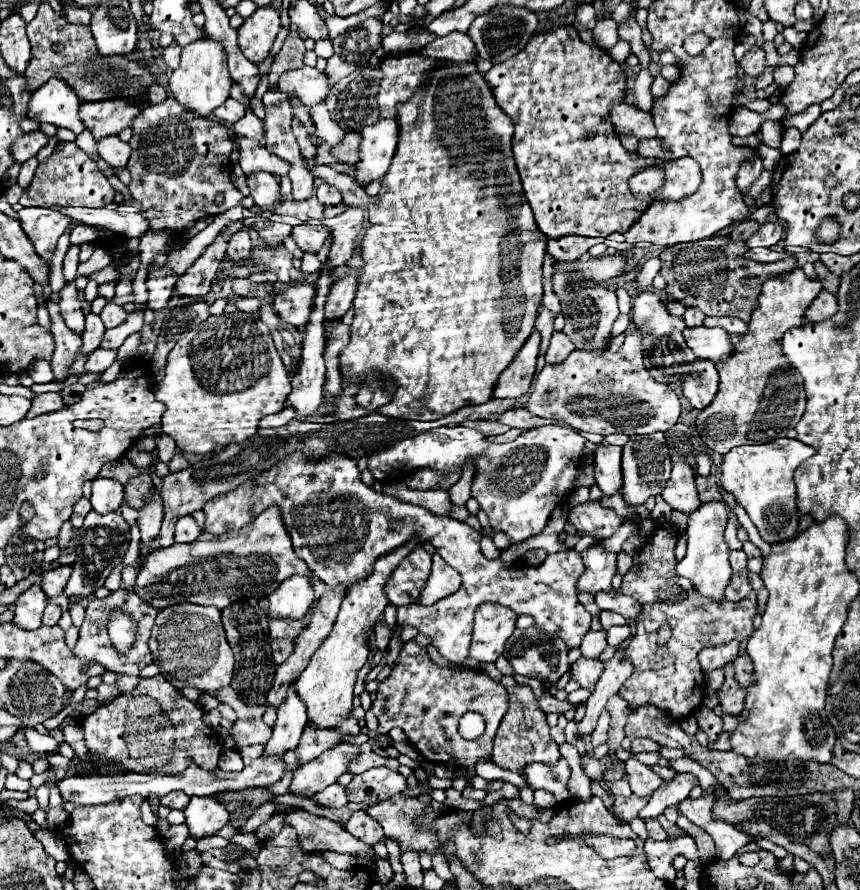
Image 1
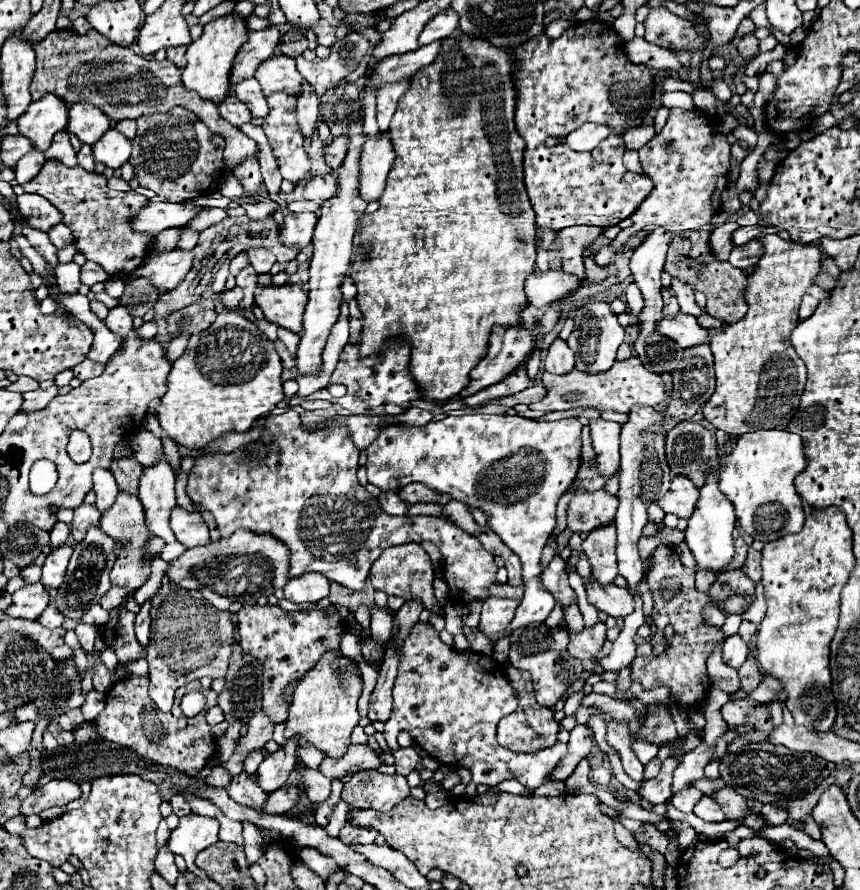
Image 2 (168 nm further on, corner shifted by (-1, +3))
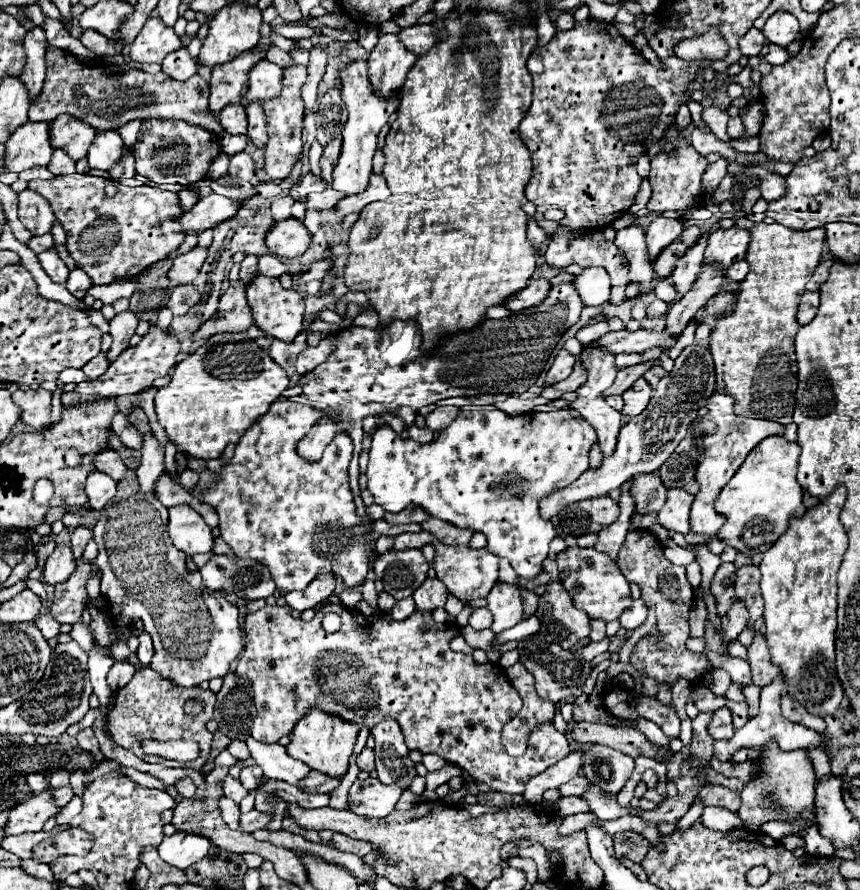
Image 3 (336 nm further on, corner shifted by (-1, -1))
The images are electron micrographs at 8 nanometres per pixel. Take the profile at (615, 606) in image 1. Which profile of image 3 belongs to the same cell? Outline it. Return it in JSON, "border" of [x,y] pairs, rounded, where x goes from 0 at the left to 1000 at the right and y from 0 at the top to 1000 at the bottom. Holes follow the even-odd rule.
{"border":[[[659,615],[648,624],[650,646],[657,655],[657,664],[666,671],[671,684],[680,687],[687,696],[715,698],[722,693],[731,680],[736,680],[731,666],[731,653],[724,648],[720,637],[708,628],[708,624],[697,621],[692,617],[676,617],[676,615]]]}

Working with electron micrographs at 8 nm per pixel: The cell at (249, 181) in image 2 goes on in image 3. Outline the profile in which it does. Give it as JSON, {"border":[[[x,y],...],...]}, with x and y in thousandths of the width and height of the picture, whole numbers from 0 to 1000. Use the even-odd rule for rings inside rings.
{"border":[[[285,170],[269,176],[266,199],[271,203],[297,203],[297,183]]]}

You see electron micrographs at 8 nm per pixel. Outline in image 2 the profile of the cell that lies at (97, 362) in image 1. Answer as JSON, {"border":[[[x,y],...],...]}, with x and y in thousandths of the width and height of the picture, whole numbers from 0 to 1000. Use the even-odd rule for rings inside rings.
{"border":[[[99,403],[99,406],[94,406],[92,410],[85,412],[85,421],[87,421],[90,426],[106,426],[106,424],[117,421],[120,415],[122,415],[120,408],[110,408],[110,406]]]}

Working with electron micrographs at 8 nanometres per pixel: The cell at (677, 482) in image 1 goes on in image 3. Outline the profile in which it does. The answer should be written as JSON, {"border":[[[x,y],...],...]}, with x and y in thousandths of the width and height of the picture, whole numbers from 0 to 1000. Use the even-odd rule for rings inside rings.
{"border":[[[778,549],[776,565],[764,576],[764,585],[778,597],[790,597],[799,601],[803,565],[806,565],[806,556],[797,554],[797,549]]]}

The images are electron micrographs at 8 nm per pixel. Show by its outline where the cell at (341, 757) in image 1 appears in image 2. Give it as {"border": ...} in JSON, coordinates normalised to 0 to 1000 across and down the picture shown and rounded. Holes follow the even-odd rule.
{"border":[[[331,884],[331,887],[324,887],[322,891],[315,891],[306,904],[306,909],[301,909],[301,913],[306,916],[331,916],[343,902],[345,902],[345,896],[348,896],[348,884]]]}

